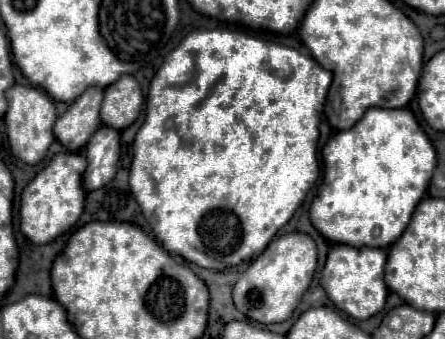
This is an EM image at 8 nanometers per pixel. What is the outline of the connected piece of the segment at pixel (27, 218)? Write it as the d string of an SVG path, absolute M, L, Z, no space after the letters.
M63 152L55 154L51 162L25 186L21 194L21 232L33 242L33 244L47 244L67 232L79 216L83 214L83 200L85 190L81 184L83 176L83 156L75 152Z

